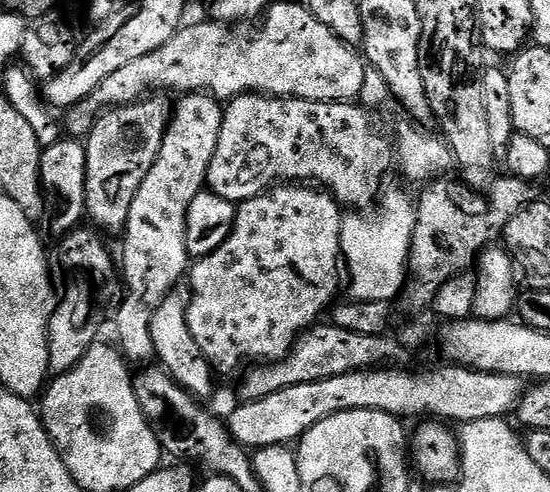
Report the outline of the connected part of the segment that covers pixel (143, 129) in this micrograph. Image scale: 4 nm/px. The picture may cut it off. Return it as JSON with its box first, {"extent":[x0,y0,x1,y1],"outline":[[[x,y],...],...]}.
{"extent":[84,93,174,232],"outline":[[[153,93],[135,103],[111,107],[97,116],[95,125],[84,140],[87,153],[85,174],[85,213],[88,222],[102,232],[124,232],[125,222],[131,213],[131,201],[143,185],[143,177],[155,165],[155,157],[163,145],[165,130],[173,116],[174,104],[170,96]]]}

